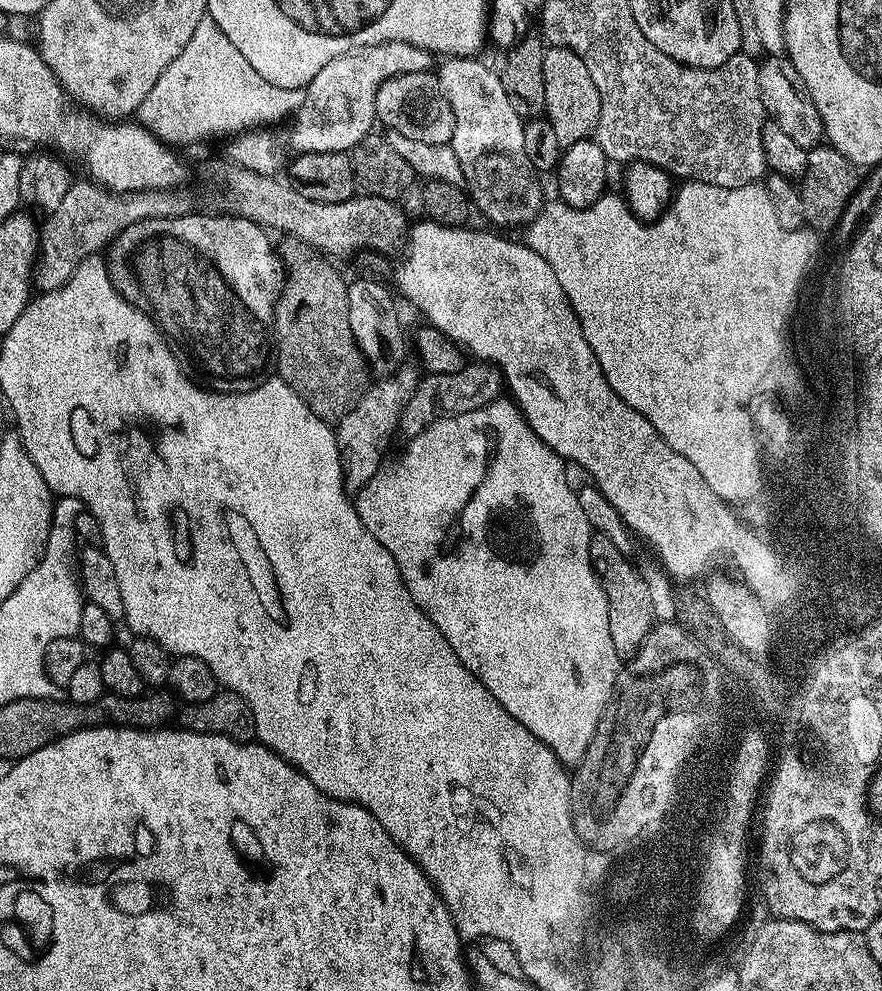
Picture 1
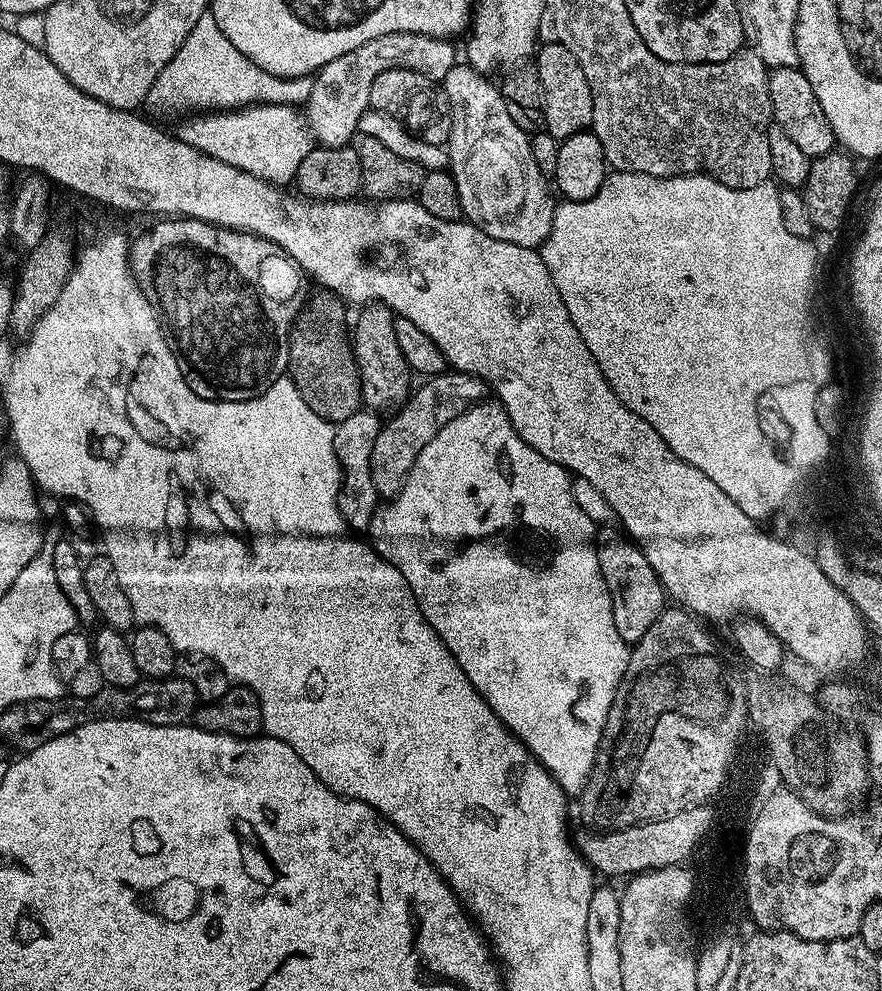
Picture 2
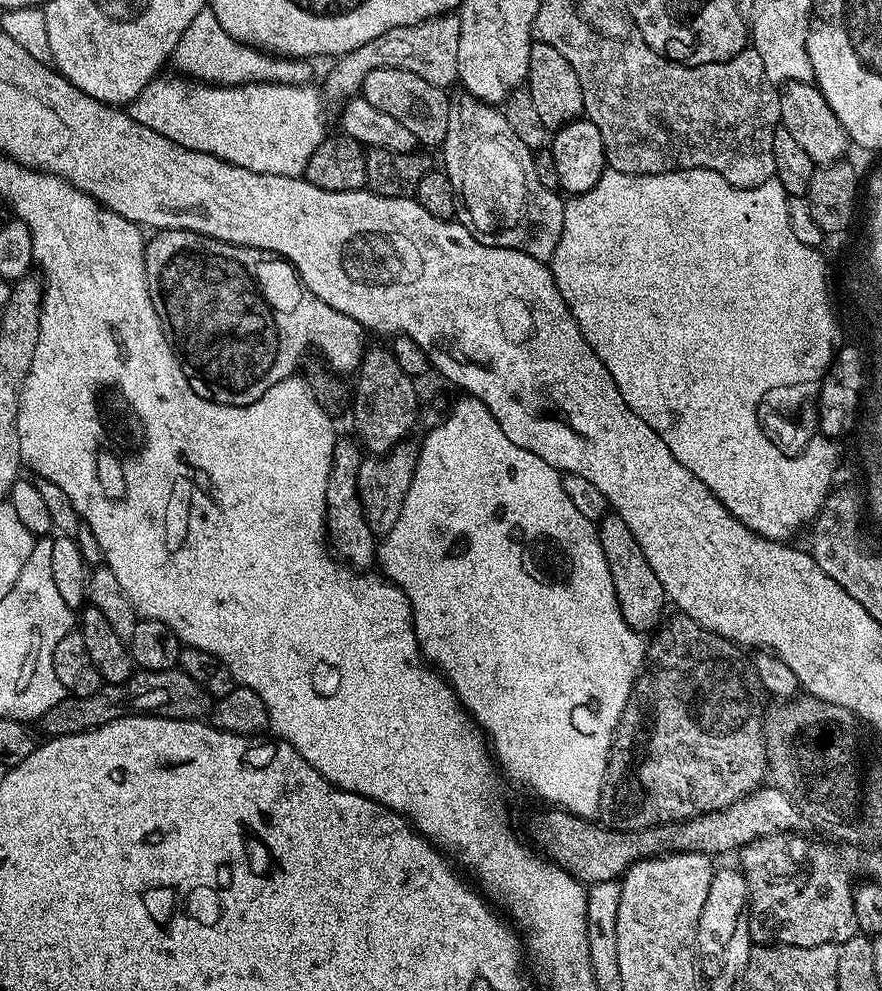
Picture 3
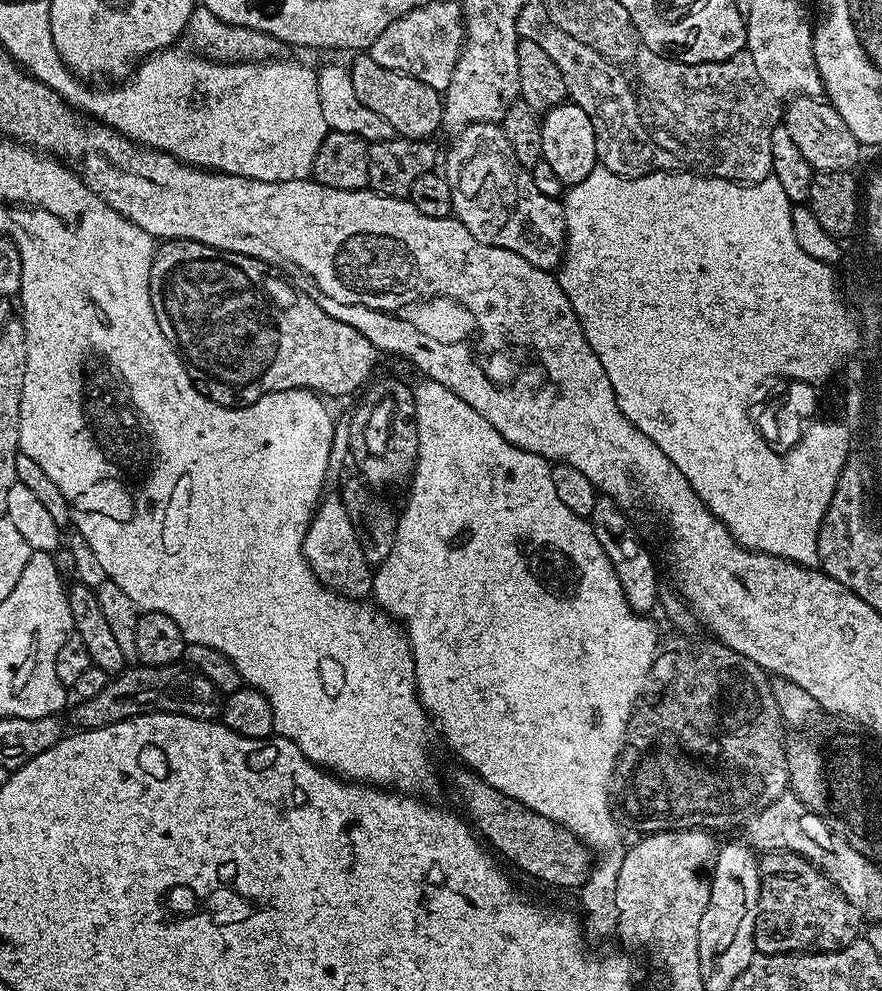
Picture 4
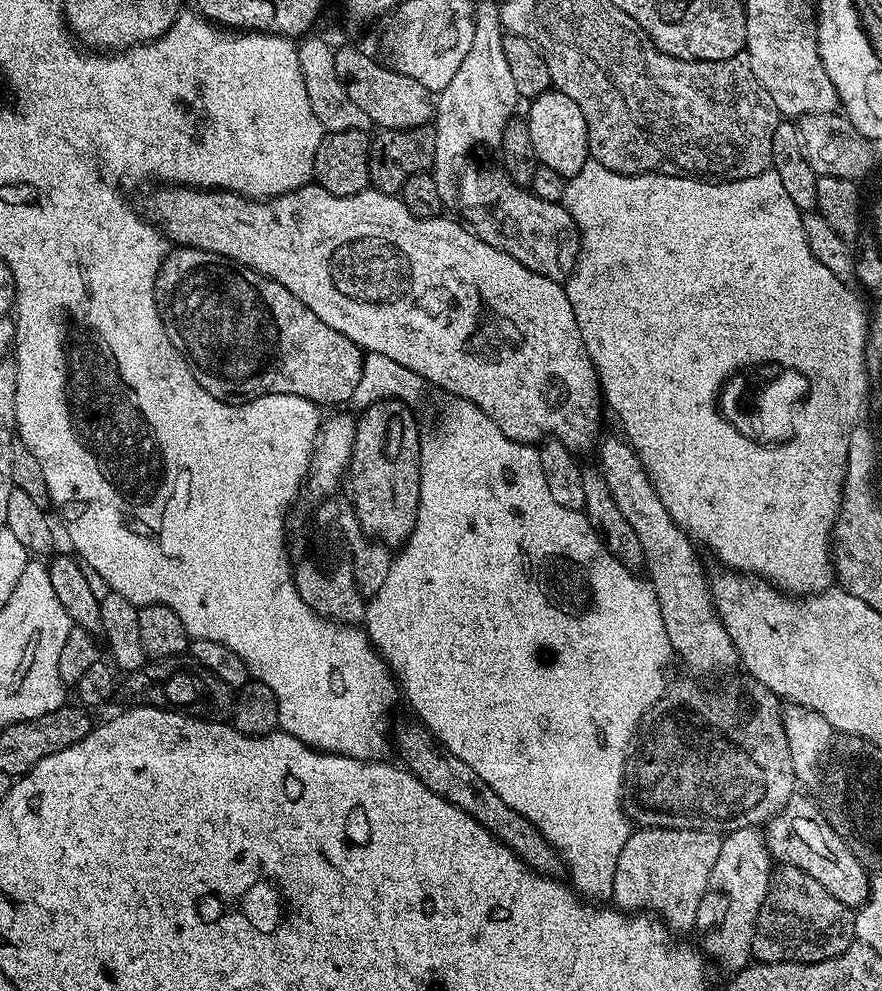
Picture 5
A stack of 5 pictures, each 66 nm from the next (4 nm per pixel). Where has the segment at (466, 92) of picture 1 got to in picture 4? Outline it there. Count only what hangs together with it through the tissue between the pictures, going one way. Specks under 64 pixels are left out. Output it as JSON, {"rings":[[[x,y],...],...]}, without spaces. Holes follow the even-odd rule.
{"rings":[[[496,122],[468,124],[462,131],[455,133],[453,140],[456,141],[453,142],[452,149],[448,152],[448,157],[445,160],[443,157],[442,160],[442,175],[452,188],[452,211],[455,219],[459,220],[462,226],[466,226],[466,230],[470,230],[472,237],[480,244],[489,244],[502,250],[510,250],[514,254],[518,254],[518,258],[526,258],[526,262],[530,262],[530,266],[538,266],[547,272],[559,269],[564,259],[564,250],[568,238],[568,227],[566,226],[566,218],[564,217],[564,205],[557,197],[542,194],[542,190],[538,190],[538,186],[534,186],[531,171],[523,168],[518,162],[518,158],[514,158],[514,150],[510,150],[510,142],[506,142],[506,134],[504,133],[503,127]]]}

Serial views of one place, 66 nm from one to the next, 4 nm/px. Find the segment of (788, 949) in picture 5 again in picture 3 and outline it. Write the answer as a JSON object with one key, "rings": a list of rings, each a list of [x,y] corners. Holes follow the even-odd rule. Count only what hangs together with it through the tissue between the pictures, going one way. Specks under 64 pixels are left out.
{"rings":[[[773,832],[771,836],[760,836],[754,842],[750,842],[745,848],[739,849],[738,857],[740,856],[740,861],[738,861],[739,867],[742,869],[744,873],[744,877],[748,882],[748,929],[750,930],[750,934],[752,935],[753,941],[756,944],[785,944],[786,946],[806,946],[809,948],[810,946],[822,946],[823,944],[841,944],[842,942],[846,942],[851,936],[857,935],[858,929],[856,926],[856,915],[854,914],[854,906],[852,905],[852,896],[854,893],[854,880],[851,880],[848,877],[848,872],[844,869],[845,861],[841,859],[838,855],[837,849],[833,847],[831,843],[823,844],[820,840],[807,840],[804,836],[796,836],[800,834],[793,834],[792,832]]]}

